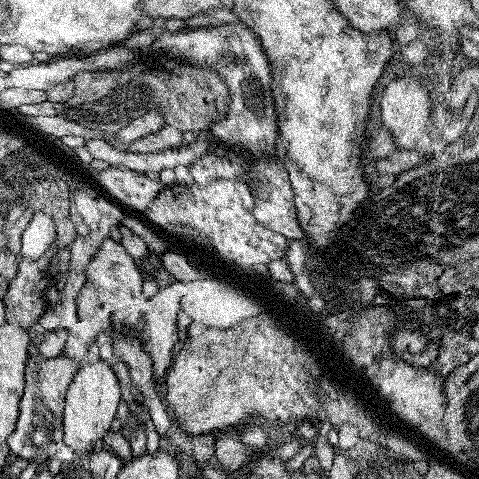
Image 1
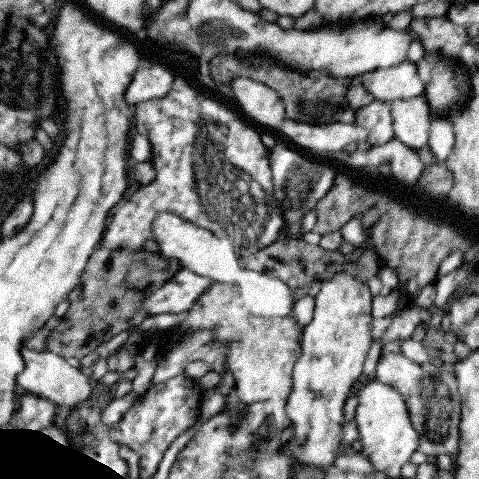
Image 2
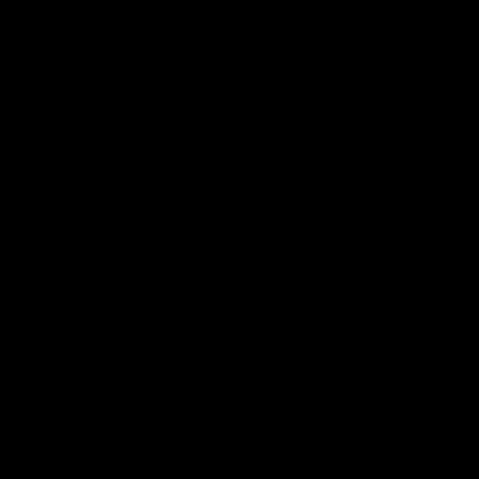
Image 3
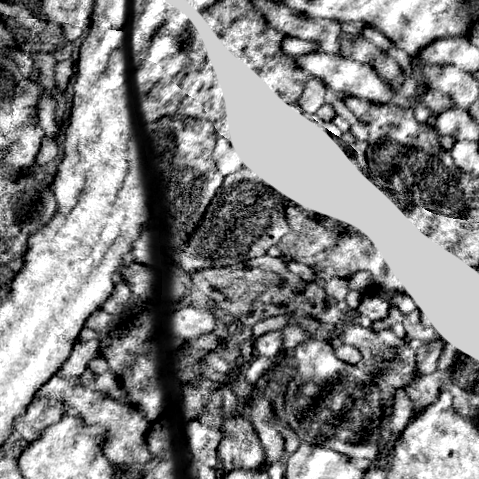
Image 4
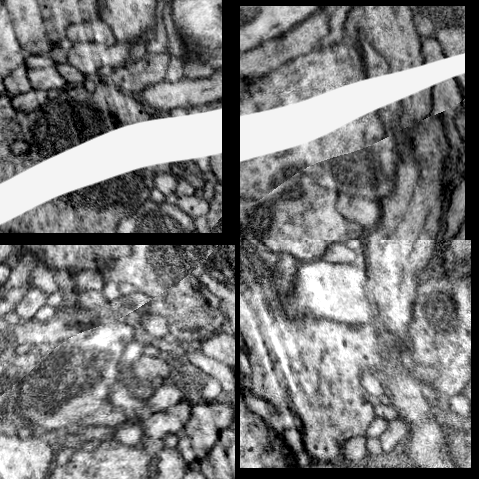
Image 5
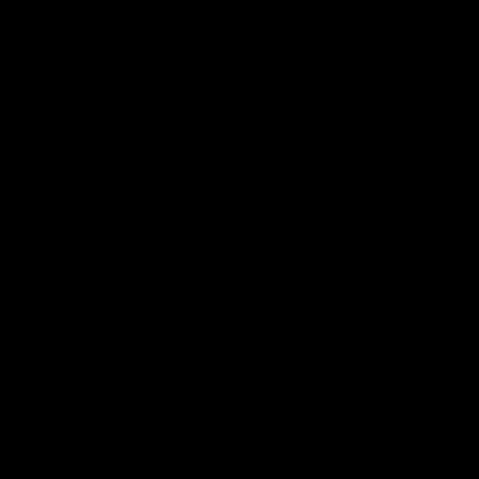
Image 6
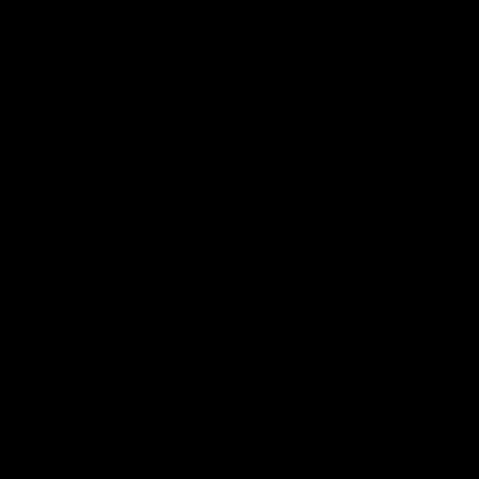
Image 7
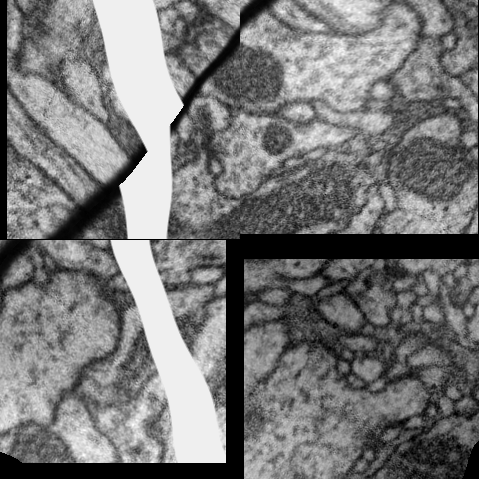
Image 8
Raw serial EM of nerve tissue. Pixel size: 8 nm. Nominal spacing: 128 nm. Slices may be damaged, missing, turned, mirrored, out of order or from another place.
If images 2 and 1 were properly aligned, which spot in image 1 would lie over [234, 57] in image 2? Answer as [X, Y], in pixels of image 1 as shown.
[193, 76]

